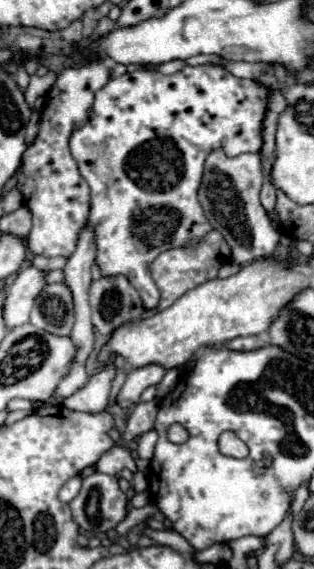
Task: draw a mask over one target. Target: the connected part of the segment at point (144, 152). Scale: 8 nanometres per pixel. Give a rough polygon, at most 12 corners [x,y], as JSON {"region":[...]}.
{"region":[[131,70],[71,152],[103,276],[205,236],[205,156],[261,150],[269,90]]}

